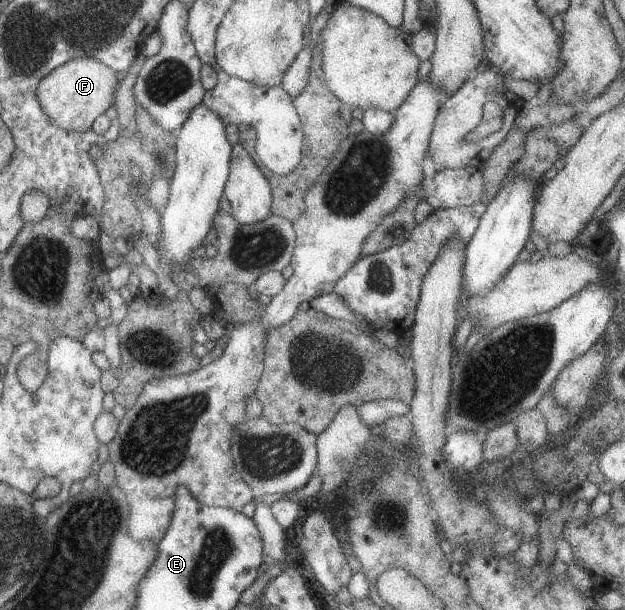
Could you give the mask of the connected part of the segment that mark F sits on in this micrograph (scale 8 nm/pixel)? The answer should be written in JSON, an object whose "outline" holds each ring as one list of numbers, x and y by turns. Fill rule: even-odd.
{"outline":[[78,57,55,67,36,85,36,99,50,119,50,123,62,131,86,131,98,115,113,105,114,89,119,74,92,57]]}

